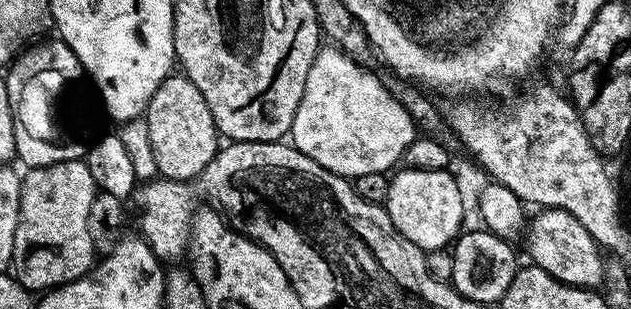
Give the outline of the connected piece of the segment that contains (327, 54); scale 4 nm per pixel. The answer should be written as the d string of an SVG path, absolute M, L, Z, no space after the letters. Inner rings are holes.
M325 45L317 52L310 68L310 76L306 76L306 92L302 92L298 112L294 112L294 124L290 131L291 145L297 146L311 162L318 163L323 170L329 170L339 178L354 180L358 176L366 176L366 172L391 171L403 159L404 150L410 148L416 137L418 129L410 112L391 94L385 79L371 74L350 55L343 54L332 46Z

